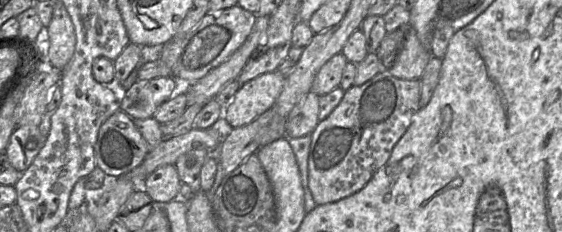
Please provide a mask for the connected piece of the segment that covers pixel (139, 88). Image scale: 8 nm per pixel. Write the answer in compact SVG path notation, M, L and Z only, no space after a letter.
M173 77L137 80L128 90L121 90L120 110L132 119L151 118L157 108L175 94L176 89Z

